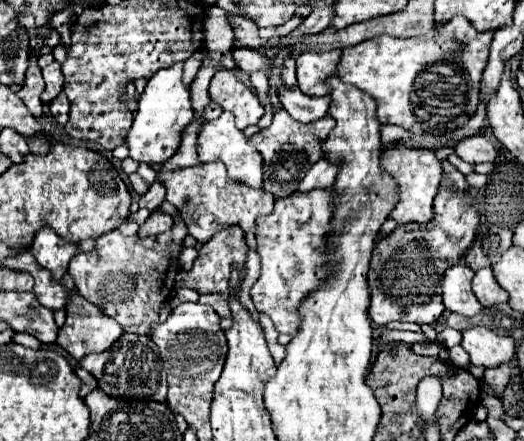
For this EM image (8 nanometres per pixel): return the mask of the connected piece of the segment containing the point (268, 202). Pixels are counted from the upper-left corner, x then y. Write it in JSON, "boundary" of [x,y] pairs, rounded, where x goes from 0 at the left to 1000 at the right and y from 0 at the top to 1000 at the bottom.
{"boundary":[[[399,370],[395,379],[315,388],[311,397],[300,401],[319,429],[319,456],[342,474],[361,528],[380,551],[395,551],[395,542],[403,542],[414,524],[437,510],[456,510],[464,524],[487,528],[490,497],[521,478],[525,447],[517,438],[464,424],[460,415],[433,415],[433,383],[426,379],[426,370]]]}

